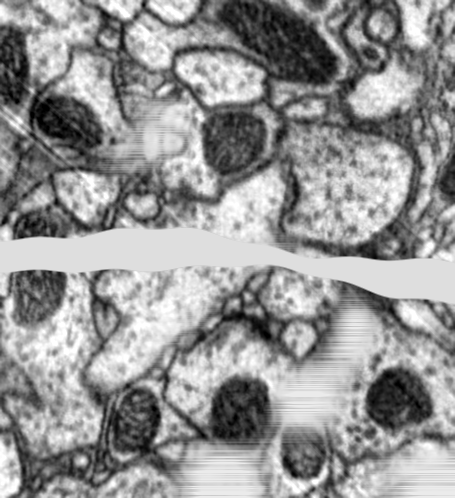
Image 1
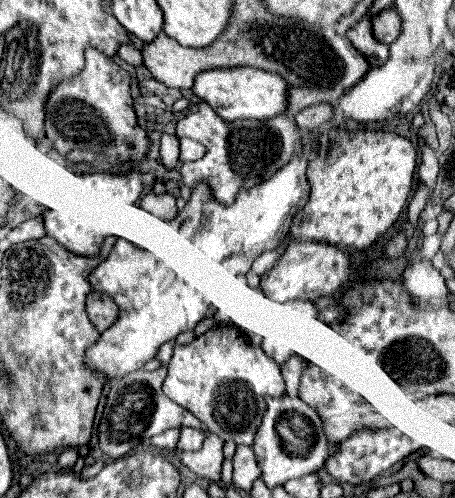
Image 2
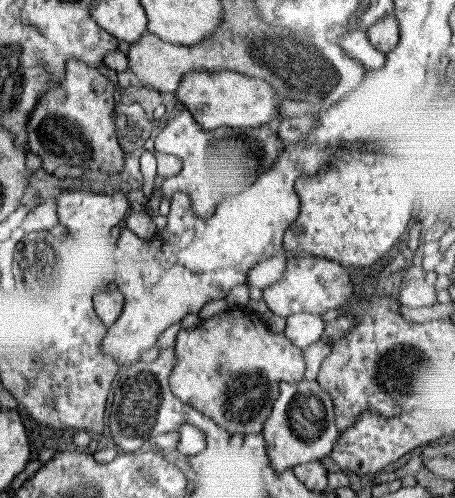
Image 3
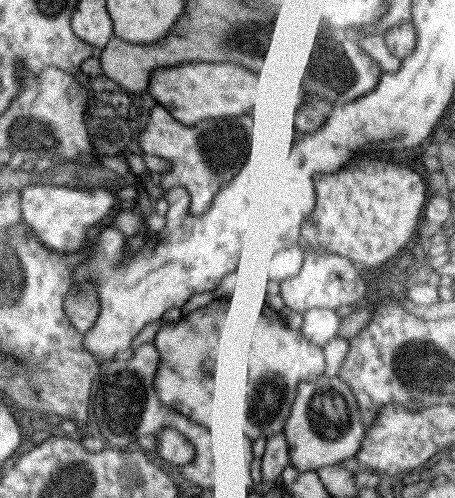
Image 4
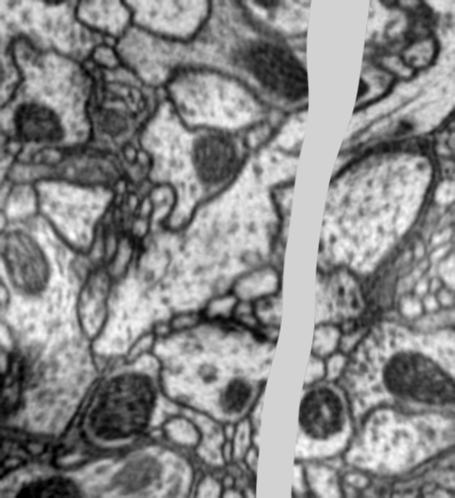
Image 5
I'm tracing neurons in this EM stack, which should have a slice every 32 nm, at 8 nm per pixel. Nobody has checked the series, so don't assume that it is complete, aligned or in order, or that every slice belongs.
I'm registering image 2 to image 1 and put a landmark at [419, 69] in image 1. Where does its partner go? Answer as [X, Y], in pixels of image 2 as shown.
[420, 68]

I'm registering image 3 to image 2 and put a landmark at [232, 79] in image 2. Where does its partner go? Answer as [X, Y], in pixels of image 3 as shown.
[214, 82]

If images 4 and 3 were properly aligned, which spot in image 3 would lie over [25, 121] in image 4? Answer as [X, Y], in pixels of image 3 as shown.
[54, 120]

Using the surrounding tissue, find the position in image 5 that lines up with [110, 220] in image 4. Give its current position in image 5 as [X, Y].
[106, 217]

